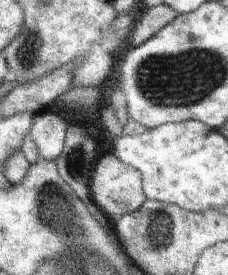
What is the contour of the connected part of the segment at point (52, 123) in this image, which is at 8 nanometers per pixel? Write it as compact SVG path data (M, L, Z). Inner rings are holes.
M41 111L35 114L29 136L37 145L39 157L55 161L61 155L68 124L60 113Z

